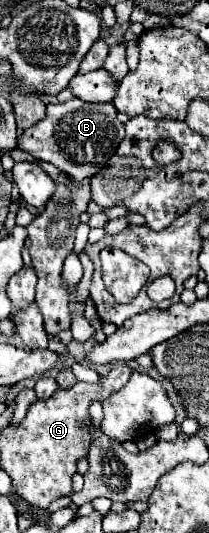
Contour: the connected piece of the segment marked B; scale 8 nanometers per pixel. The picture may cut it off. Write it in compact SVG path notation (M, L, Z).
M71 99L65 103L49 103L45 117L31 129L23 131L17 147L37 159L53 163L57 169L79 183L93 177L97 171L101 171L103 165L107 165L123 137L125 129L123 123L117 119L115 105Z

